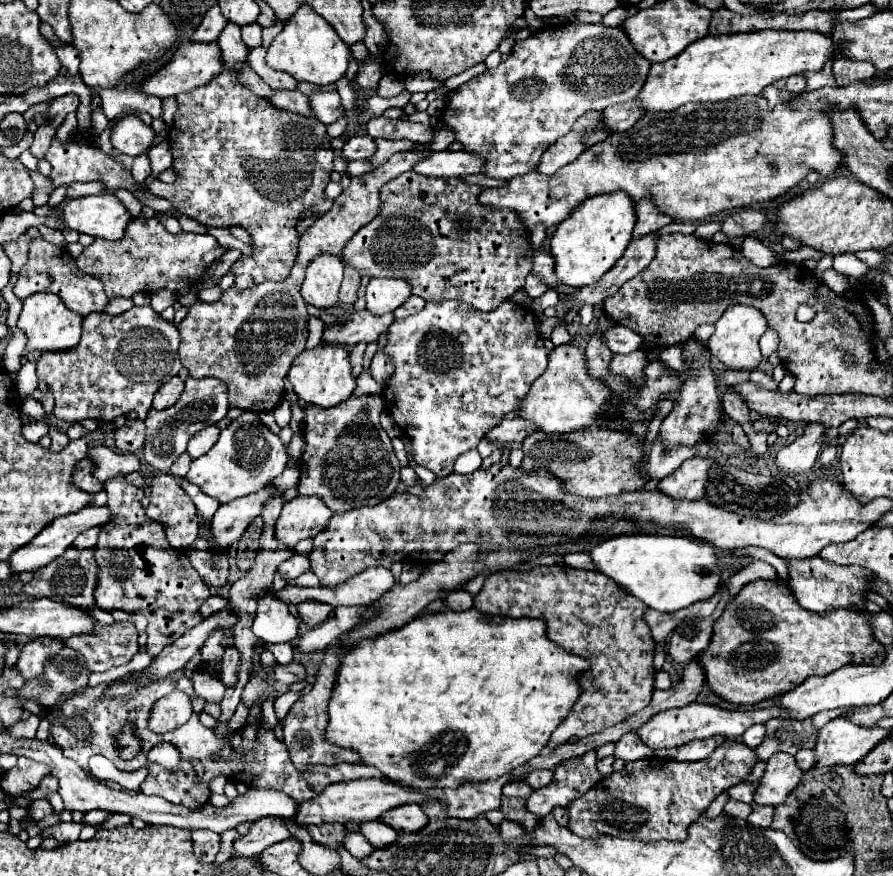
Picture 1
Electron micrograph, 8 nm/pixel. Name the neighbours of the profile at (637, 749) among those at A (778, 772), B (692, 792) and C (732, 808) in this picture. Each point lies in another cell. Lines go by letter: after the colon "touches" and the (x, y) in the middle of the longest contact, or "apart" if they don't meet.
A: apart
B: touches (639, 759)
C: apart

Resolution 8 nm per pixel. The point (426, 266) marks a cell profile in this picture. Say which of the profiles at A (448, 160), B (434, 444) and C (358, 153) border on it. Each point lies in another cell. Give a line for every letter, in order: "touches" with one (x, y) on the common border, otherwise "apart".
A: touches (435, 176)
B: touches (467, 303)
C: apart

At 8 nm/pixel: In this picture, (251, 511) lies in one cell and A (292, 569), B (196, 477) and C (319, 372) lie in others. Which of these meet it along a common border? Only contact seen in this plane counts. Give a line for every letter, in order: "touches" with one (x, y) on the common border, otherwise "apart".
A: apart
B: touches (244, 495)
C: apart

